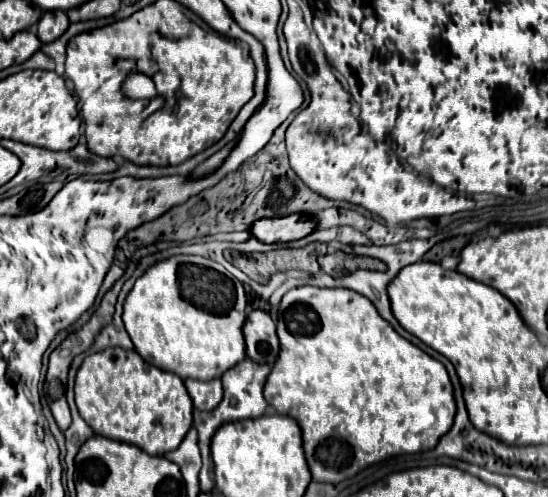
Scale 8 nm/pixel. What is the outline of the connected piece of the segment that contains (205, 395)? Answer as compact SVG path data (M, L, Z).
M218 378L208 380L208 382L184 380L184 384L186 384L188 394L194 402L194 408L198 408L198 410L212 410L222 400L222 384Z

